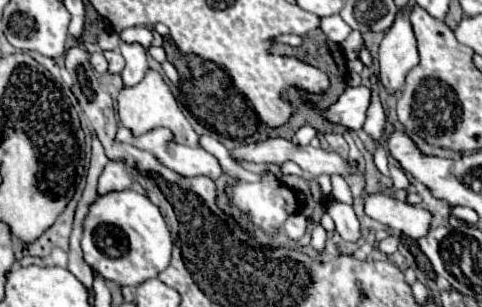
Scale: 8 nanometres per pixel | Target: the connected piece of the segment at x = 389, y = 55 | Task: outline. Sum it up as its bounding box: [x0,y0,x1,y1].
[380,16,418,94]

